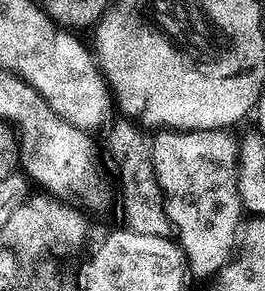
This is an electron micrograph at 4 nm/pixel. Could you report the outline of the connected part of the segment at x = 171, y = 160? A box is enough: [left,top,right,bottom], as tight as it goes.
[150,130,245,272]

